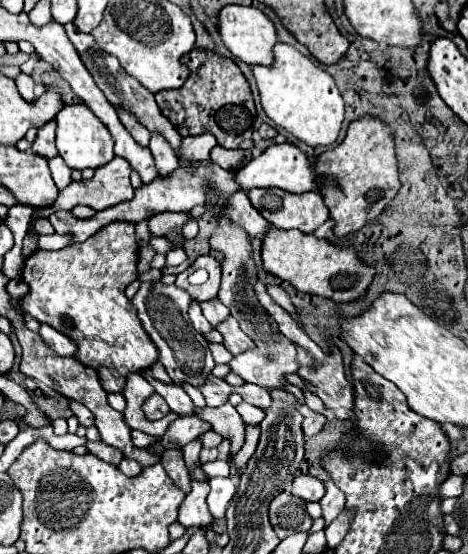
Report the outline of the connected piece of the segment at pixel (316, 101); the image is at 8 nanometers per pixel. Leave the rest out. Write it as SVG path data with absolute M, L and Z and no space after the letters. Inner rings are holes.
M278 43L274 51L274 65L272 67L254 65L252 73L258 83L262 107L276 125L286 129L298 141L304 141L312 147L316 145L328 147L338 139L344 121L342 95L332 75L314 65L310 57L302 55L292 45Z

